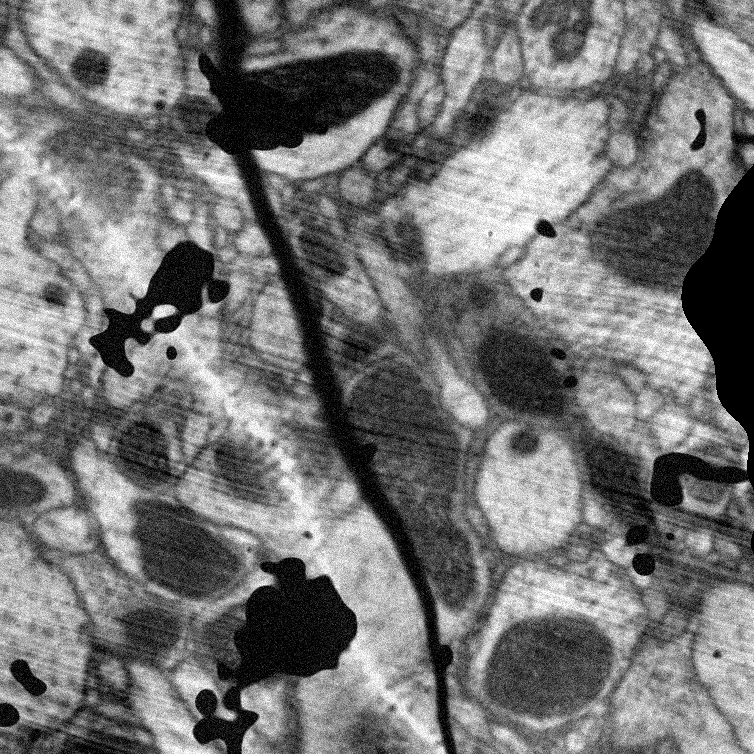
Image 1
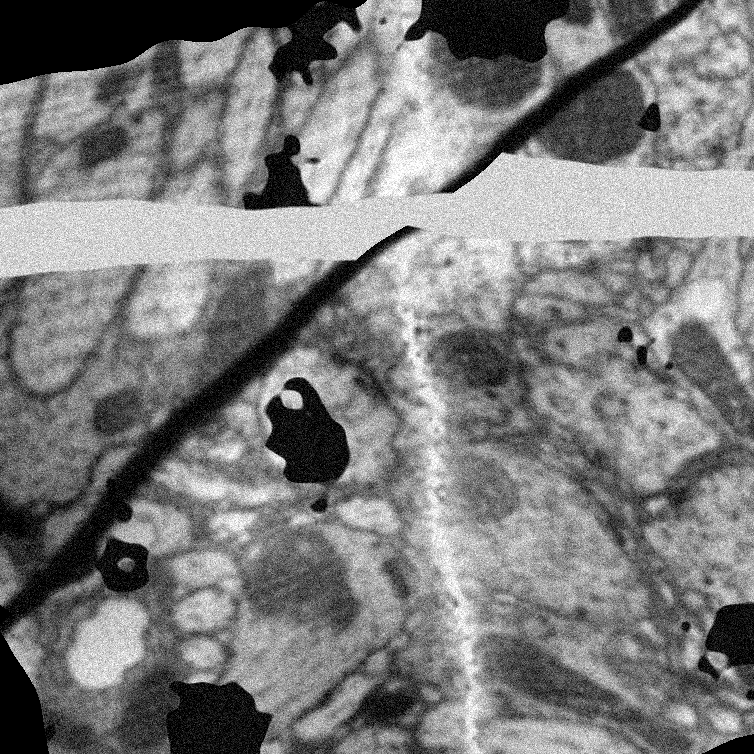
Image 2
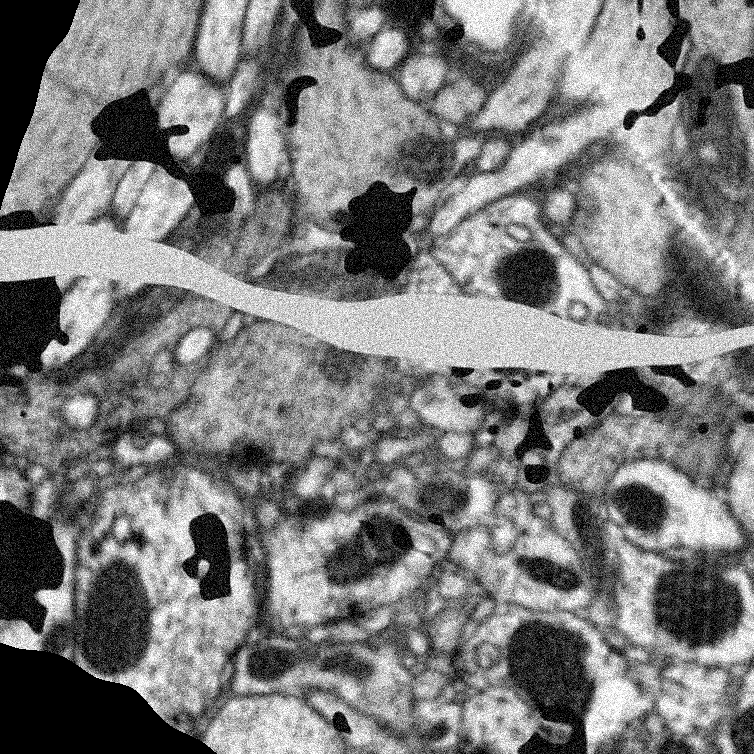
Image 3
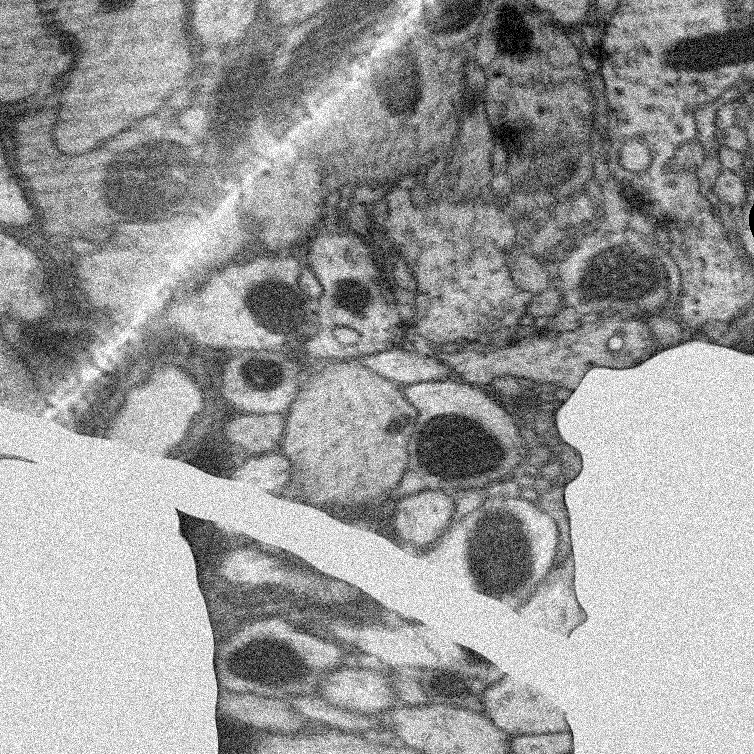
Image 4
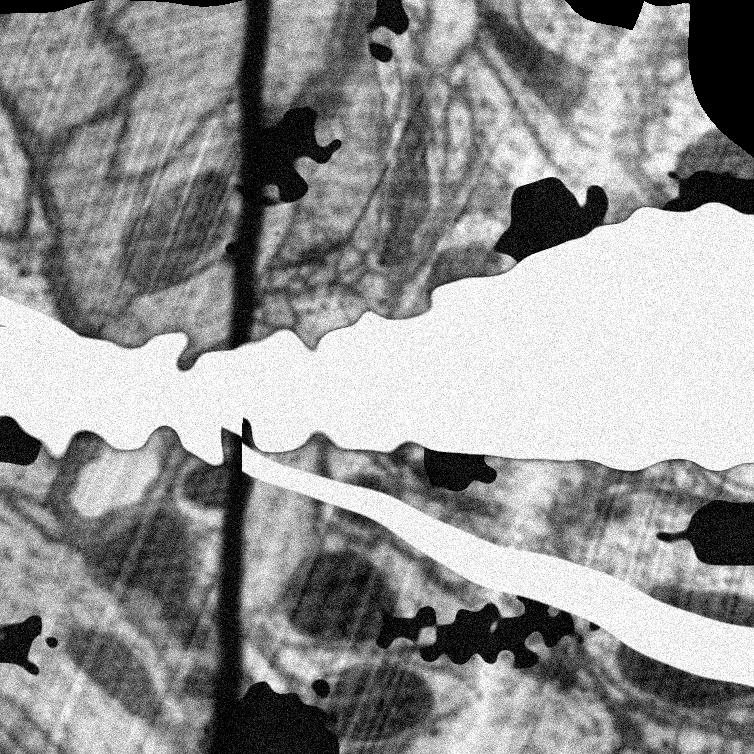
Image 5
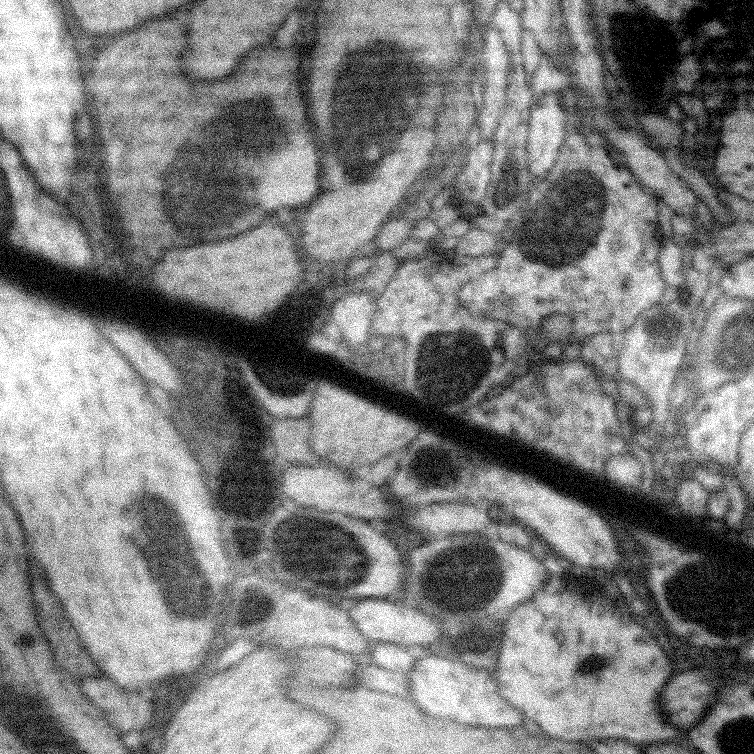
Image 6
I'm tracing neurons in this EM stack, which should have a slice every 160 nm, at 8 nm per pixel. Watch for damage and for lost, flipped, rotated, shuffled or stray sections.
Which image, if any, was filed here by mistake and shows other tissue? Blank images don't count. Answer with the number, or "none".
1

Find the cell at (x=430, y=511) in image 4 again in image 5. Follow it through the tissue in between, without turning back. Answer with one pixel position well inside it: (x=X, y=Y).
(x=305, y=667)

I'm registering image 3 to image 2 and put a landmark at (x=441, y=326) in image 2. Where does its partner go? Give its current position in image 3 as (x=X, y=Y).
(x=485, y=501)

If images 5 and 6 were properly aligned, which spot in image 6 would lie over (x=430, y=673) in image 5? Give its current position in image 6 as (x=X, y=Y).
(x=505, y=554)

